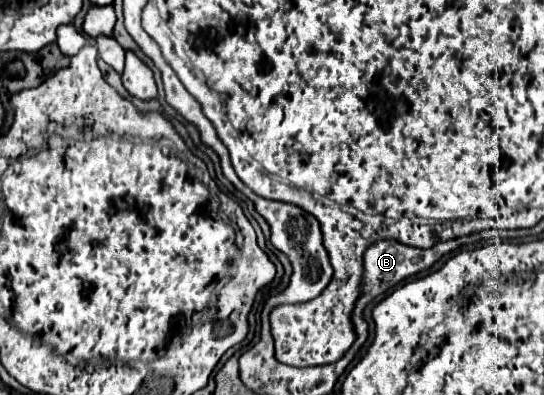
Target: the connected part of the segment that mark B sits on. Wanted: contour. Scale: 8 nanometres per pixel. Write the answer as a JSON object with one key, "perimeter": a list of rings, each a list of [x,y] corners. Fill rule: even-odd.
{"perimeter":[[[491,229],[474,233],[467,236],[461,236],[461,238],[453,238],[453,240],[445,240],[445,242],[439,242],[435,244],[433,248],[427,248],[427,250],[421,250],[421,248],[411,248],[411,246],[405,246],[405,244],[399,244],[397,240],[379,240],[375,244],[371,244],[365,254],[363,254],[363,292],[361,292],[361,298],[357,298],[357,306],[353,308],[353,328],[357,328],[357,340],[361,340],[361,346],[363,342],[367,340],[367,322],[363,320],[363,308],[377,296],[377,294],[383,294],[385,290],[389,290],[391,286],[399,284],[401,280],[421,272],[421,270],[427,270],[431,268],[441,256],[445,256],[447,252],[451,250],[457,250],[465,244],[473,244],[473,242],[479,242],[483,239],[489,239],[491,237],[499,237],[499,230]]]}

